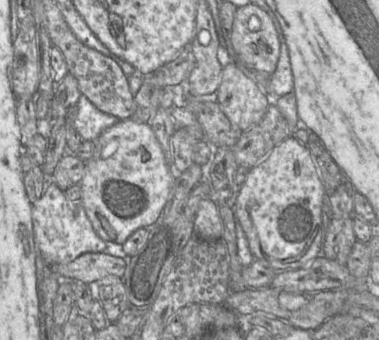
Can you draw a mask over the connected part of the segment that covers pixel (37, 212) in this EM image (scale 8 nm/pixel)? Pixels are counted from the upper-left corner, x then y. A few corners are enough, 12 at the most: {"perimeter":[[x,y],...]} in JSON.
{"perimeter":[[51,180],[32,203],[34,246],[49,264],[84,253],[124,258],[81,200]]}

